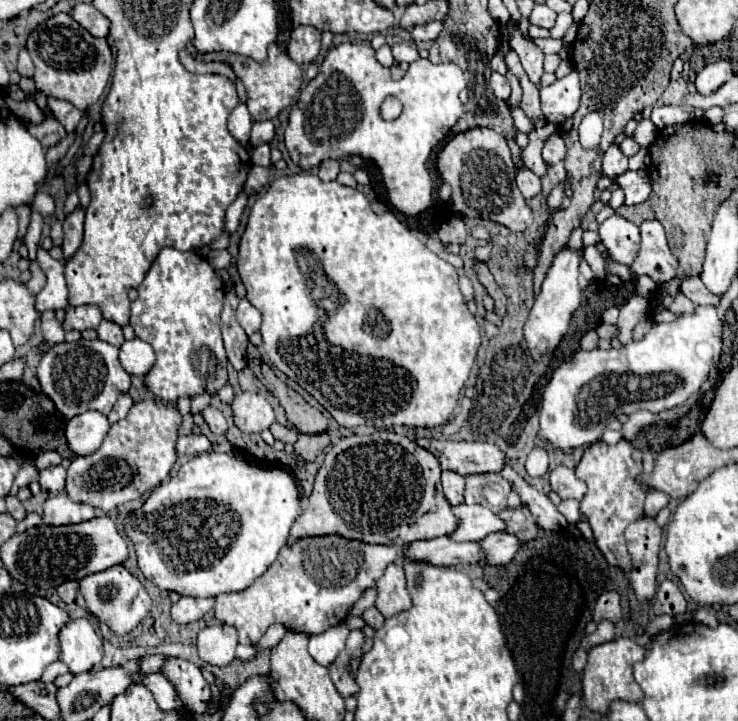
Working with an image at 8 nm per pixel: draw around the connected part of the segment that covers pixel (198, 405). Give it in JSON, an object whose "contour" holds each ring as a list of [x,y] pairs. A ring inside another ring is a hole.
{"contour":[[[207,392],[198,395],[197,397],[193,398],[191,401],[191,409],[190,412],[192,415],[195,414],[202,414],[202,411],[209,405],[211,399],[211,395]]]}

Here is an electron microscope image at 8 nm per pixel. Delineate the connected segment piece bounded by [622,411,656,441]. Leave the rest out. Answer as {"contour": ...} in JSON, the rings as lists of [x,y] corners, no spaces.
{"contour":[[[636,411],[636,413],[628,415],[628,421],[626,421],[624,427],[622,427],[622,435],[624,435],[624,439],[634,441],[636,433],[638,433],[640,429],[652,425],[652,423],[656,423],[656,415],[652,415],[650,411]]]}

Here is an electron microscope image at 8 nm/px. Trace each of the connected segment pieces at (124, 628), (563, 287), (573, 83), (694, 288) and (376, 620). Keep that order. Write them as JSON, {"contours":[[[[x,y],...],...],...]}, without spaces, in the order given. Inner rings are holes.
{"contours":[[[[116,565],[106,571],[84,577],[80,581],[80,595],[84,597],[88,611],[102,623],[106,623],[116,635],[126,635],[134,631],[152,609],[152,599],[146,593],[144,585],[124,565]]],[[[564,247],[556,253],[552,267],[548,269],[548,275],[542,283],[542,291],[530,311],[528,323],[524,325],[524,337],[528,341],[528,349],[534,359],[540,359],[544,353],[548,353],[550,349],[554,349],[560,343],[560,339],[568,331],[568,323],[570,323],[572,313],[580,307],[582,291],[578,285],[578,273],[580,273],[582,259],[584,259],[584,247],[582,249]]],[[[572,69],[570,75],[554,81],[548,87],[540,89],[542,99],[542,113],[548,119],[548,123],[562,125],[566,119],[570,119],[580,105],[580,73],[578,69]]],[[[682,275],[680,281],[682,281],[680,289],[682,289],[682,293],[684,293],[690,301],[694,301],[694,303],[698,303],[698,305],[712,305],[712,303],[718,305],[720,299],[718,299],[716,295],[712,295],[712,293],[702,285],[702,281],[700,281],[698,277]]],[[[376,607],[366,609],[366,611],[362,613],[362,619],[364,619],[372,629],[380,629],[382,623],[384,623],[384,617],[382,617],[382,613],[380,613]]]]}

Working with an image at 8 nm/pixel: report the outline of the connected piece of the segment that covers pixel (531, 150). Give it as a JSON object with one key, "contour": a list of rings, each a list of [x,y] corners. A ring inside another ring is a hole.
{"contour":[[[530,133],[530,143],[528,147],[522,149],[522,161],[524,165],[534,171],[538,177],[546,173],[546,163],[542,159],[542,147],[544,147],[544,137],[540,133]]]}

